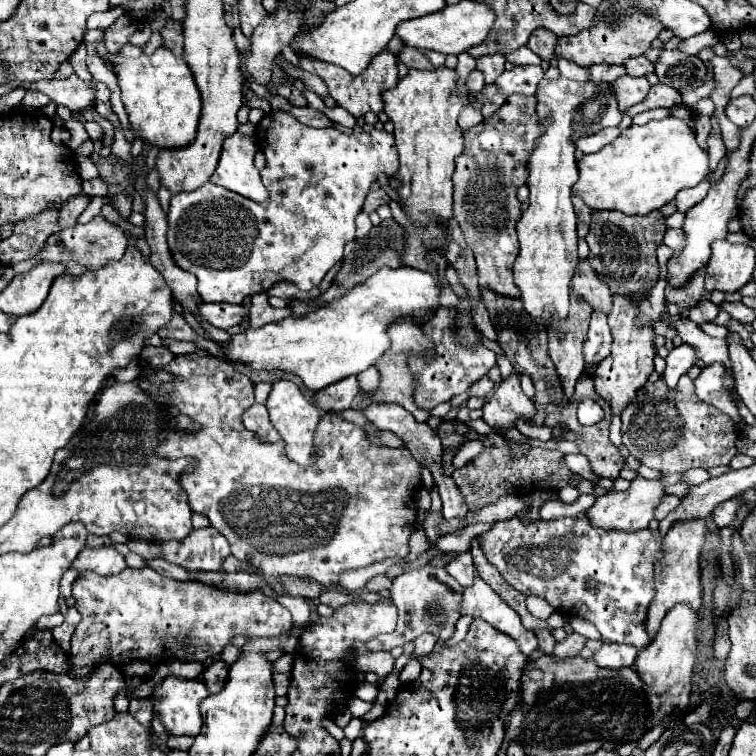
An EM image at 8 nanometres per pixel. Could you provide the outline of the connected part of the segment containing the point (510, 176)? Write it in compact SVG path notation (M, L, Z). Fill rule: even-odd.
M514 94L494 116L464 132L464 152L458 156L452 176L454 218L476 256L478 284L480 288L510 298L520 298L520 290L512 280L514 254L518 254L516 222L522 216L516 190L526 182L526 162L534 140L542 132L536 114L536 98Z

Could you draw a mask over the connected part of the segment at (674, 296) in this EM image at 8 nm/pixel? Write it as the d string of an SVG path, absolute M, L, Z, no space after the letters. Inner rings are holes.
M704 268L690 278L690 284L686 284L682 290L674 290L674 286L666 284L666 300L678 304L680 308L692 308L704 294Z

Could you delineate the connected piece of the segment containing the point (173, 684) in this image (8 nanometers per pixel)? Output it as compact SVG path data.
M168 676L156 684L150 700L154 702L154 714L160 716L168 736L198 736L198 730L202 728L198 704L206 696L208 690L202 680Z

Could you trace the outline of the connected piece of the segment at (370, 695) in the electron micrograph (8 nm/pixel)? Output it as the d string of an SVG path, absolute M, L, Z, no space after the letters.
M362 682L358 688L356 688L356 692L354 692L354 696L358 696L360 700L374 700L376 698L376 694L378 694L378 684L370 684L370 682Z

